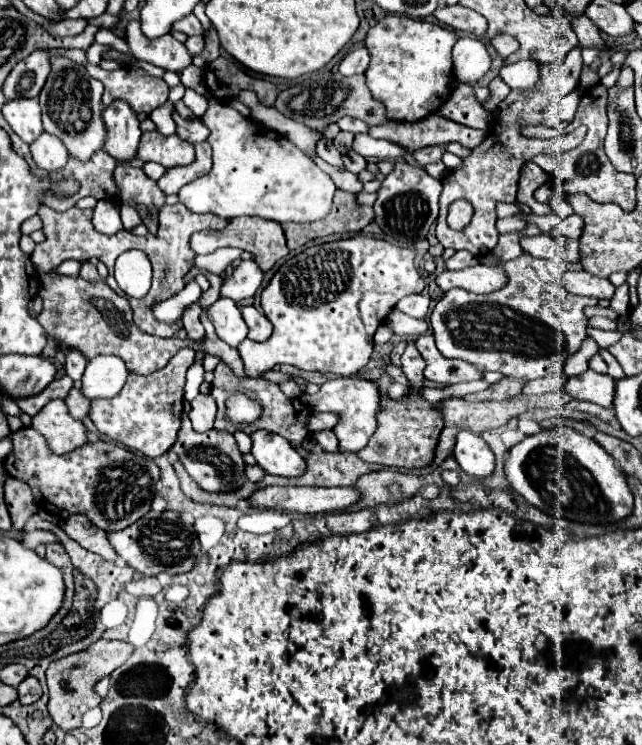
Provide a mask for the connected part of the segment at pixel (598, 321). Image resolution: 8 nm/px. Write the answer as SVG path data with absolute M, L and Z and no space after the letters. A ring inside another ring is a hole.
M595 316L587 322L589 328L599 328L599 330L617 330L617 322L615 320L609 320L609 318L603 318L603 316Z

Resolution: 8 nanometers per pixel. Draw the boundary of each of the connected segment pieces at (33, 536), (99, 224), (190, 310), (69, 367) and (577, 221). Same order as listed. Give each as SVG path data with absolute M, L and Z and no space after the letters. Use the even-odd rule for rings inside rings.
M33 530L33 532L25 532L23 538L23 546L35 550L35 546L39 544L49 544L49 542L59 542L59 538L53 532L45 532L45 530Z
M99 200L93 208L93 226L101 234L117 234L123 228L119 208L109 200Z
M191 304L185 308L183 312L183 328L187 332L187 338L191 340L201 340L205 336L205 330L203 330L203 324L199 320L199 314L201 314L201 308L199 304Z
M69 350L67 358L65 358L65 372L67 372L67 376L71 376L73 380L81 380L83 370L85 370L85 358L79 352Z
M573 214L573 216L569 216L569 218L561 220L561 222L559 222L559 226L557 226L551 234L553 234L553 238L563 236L563 238L579 240L582 232L583 218L581 218L581 216L577 216L577 214Z

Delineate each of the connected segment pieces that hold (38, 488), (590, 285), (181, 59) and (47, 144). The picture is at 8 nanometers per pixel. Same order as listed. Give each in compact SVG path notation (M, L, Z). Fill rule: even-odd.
M21 428L13 432L11 438L13 450L3 460L5 472L29 484L37 506L59 520L67 520L73 514L85 514L101 530L117 532L151 510L155 484L159 480L159 468L151 458L101 440L89 442L71 454L57 456L33 428Z
M585 270L581 272L565 272L563 276L563 286L577 296L593 296L597 300L605 298L611 300L615 294L615 286L605 280L605 278L597 278Z
M135 20L127 26L127 44L135 58L151 62L169 72L181 72L191 64L191 54L187 52L185 44L177 42L171 34L147 40L139 30L139 22Z
M43 132L35 142L31 142L31 154L39 168L47 172L61 170L67 164L67 150L61 140Z

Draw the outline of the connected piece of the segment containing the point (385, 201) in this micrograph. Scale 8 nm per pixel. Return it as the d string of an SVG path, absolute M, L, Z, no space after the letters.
M397 162L395 170L383 180L375 208L375 224L395 242L411 246L417 240L425 240L429 234L431 224L437 220L439 214L439 194L441 194L441 180L431 178L423 168L409 166L407 162Z

